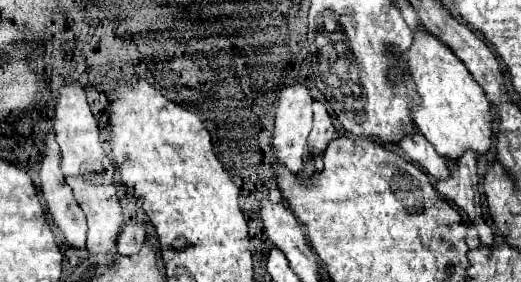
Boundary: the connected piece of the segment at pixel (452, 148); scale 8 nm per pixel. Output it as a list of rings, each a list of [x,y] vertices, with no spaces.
[[[422,30],[414,36],[412,48],[400,58],[406,60],[408,74],[412,76],[422,100],[420,108],[416,108],[416,128],[420,128],[434,150],[450,162],[458,162],[468,150],[472,150],[476,156],[484,156],[488,150],[492,150],[492,102],[486,98],[484,90],[464,68],[464,64],[456,60],[452,50]]]

